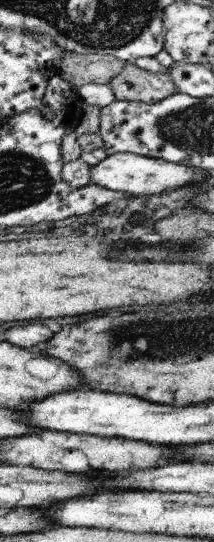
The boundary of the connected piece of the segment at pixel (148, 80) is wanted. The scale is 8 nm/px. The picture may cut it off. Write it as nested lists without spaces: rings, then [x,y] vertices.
[[[125,63],[123,70],[108,85],[115,99],[145,104],[153,104],[179,93],[169,73],[149,72],[135,63]]]

